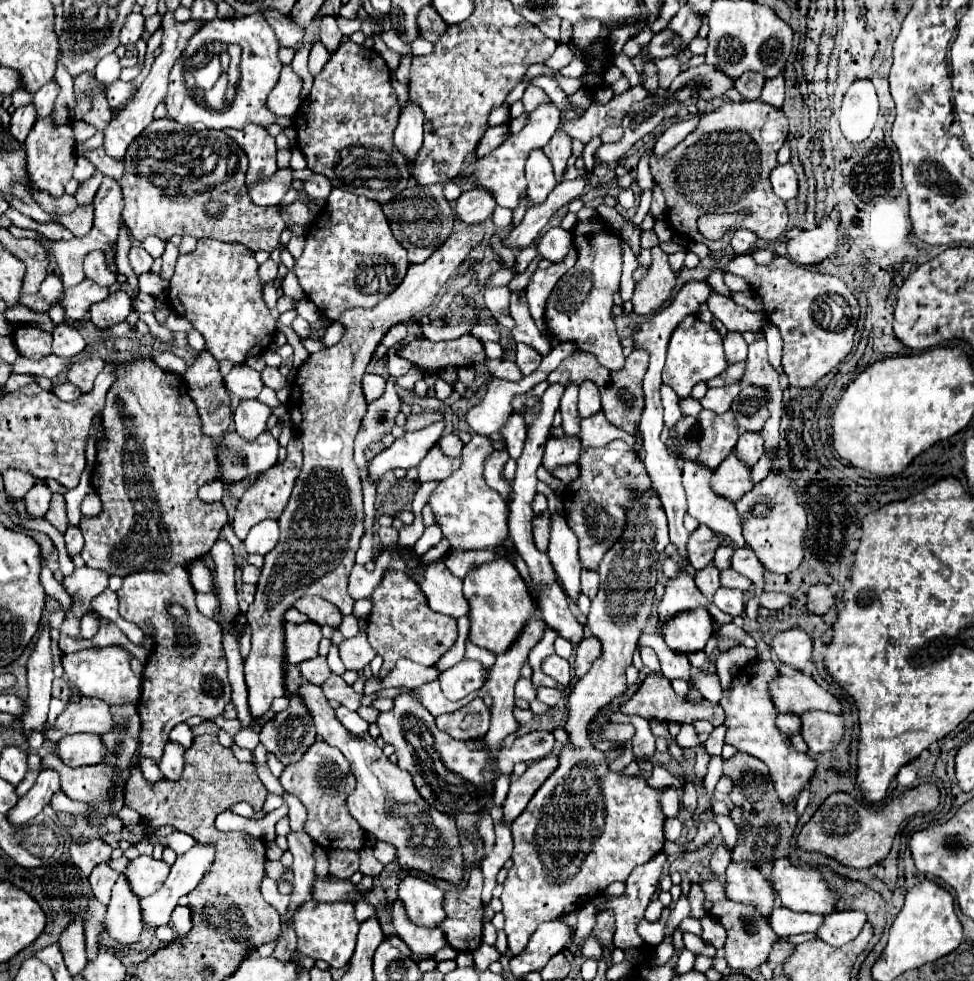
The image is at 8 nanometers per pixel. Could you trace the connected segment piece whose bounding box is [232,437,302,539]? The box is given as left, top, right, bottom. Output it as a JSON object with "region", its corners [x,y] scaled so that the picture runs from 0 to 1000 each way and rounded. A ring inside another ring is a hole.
{"region":[[[304,445],[298,448],[298,454],[296,454],[296,466],[292,472],[285,472],[281,474],[279,478],[275,478],[275,482],[269,482],[255,498],[253,503],[248,505],[244,517],[242,517],[242,525],[240,525],[240,531],[238,531],[238,537],[240,537],[240,543],[244,549],[253,549],[255,541],[259,539],[259,535],[271,531],[271,529],[285,529],[287,523],[292,521],[296,509],[298,509],[298,503],[300,503],[300,496],[302,496],[302,490],[310,478],[310,458],[308,458],[308,450],[304,450]]]}

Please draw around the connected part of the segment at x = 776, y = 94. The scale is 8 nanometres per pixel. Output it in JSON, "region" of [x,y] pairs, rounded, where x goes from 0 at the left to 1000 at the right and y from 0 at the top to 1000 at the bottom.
{"region":[[[801,74],[793,81],[786,81],[786,87],[782,91],[780,101],[784,105],[795,107],[795,109],[803,109],[803,103],[805,103],[805,74]]]}

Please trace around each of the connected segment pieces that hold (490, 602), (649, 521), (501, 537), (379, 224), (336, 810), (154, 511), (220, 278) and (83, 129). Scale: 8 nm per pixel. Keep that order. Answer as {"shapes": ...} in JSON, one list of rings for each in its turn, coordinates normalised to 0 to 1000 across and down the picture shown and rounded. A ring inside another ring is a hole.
{"shapes":[[[[507,570],[503,574],[491,576],[476,588],[476,609],[483,613],[483,647],[480,651],[499,660],[505,666],[517,666],[532,645],[536,643],[542,629],[548,625],[548,617],[542,598],[530,578],[522,570]]],[[[665,503],[661,507],[653,507],[645,517],[645,531],[641,545],[637,551],[620,566],[614,586],[616,586],[616,600],[612,611],[608,613],[604,625],[604,639],[608,647],[612,647],[620,657],[620,668],[608,682],[589,698],[587,706],[581,713],[581,739],[579,745],[583,749],[583,757],[573,768],[573,782],[567,790],[554,800],[554,804],[544,814],[538,829],[526,837],[526,853],[528,853],[528,867],[526,867],[526,886],[517,898],[515,931],[520,935],[517,949],[522,955],[522,969],[524,973],[532,973],[550,945],[559,939],[567,939],[575,933],[587,931],[598,927],[598,923],[610,918],[610,914],[618,912],[620,906],[630,898],[643,898],[651,884],[661,882],[674,870],[682,865],[682,837],[684,831],[678,823],[678,812],[682,804],[671,804],[663,798],[661,788],[653,790],[639,790],[628,788],[624,784],[622,772],[614,766],[606,751],[606,737],[614,731],[618,723],[622,723],[628,713],[639,710],[643,704],[643,682],[649,678],[649,668],[655,660],[655,651],[659,641],[669,625],[671,619],[671,596],[676,592],[676,574],[678,568],[688,554],[686,549],[686,531],[682,527],[682,519],[678,511]]],[[[487,443],[474,458],[472,478],[452,490],[439,509],[448,525],[448,533],[452,535],[456,547],[462,549],[464,560],[507,560],[522,549],[522,511],[497,488],[497,474],[505,460],[509,460],[505,448]]],[[[341,193],[337,207],[329,213],[324,225],[320,225],[316,233],[310,262],[302,268],[302,280],[306,282],[314,303],[339,327],[347,327],[349,321],[361,313],[384,313],[411,291],[417,280],[417,274],[417,254],[405,244],[390,207],[376,201],[368,201],[353,193]]],[[[324,753],[306,778],[292,782],[287,790],[287,798],[292,806],[306,812],[314,823],[316,833],[312,839],[312,847],[322,855],[324,861],[329,861],[335,867],[349,865],[349,867],[366,867],[366,870],[370,870],[376,863],[376,847],[357,829],[355,812],[363,806],[366,792],[361,792],[359,778],[349,768],[349,764],[337,759],[333,753]]],[[[152,364],[123,370],[117,378],[117,392],[109,403],[105,431],[107,445],[99,452],[99,472],[92,488],[105,511],[105,521],[99,527],[82,529],[82,539],[88,551],[84,560],[88,578],[129,588],[131,584],[142,582],[175,584],[181,576],[191,578],[193,574],[207,570],[224,549],[234,525],[228,513],[211,513],[203,509],[205,494],[226,486],[226,474],[222,450],[207,441],[205,423],[199,409],[193,405],[187,382],[166,378]]],[[[203,244],[197,258],[183,262],[170,307],[179,319],[191,323],[207,339],[211,356],[224,368],[253,370],[257,364],[271,360],[283,339],[281,325],[269,305],[265,268],[261,258],[251,254],[251,250]]],[[[77,122],[74,125],[74,131],[79,145],[86,145],[95,140],[100,135],[98,129],[84,122]]]]}

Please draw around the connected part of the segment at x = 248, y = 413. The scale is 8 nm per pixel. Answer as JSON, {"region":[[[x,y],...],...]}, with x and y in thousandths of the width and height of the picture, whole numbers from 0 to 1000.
{"region":[[[246,409],[240,419],[240,437],[253,450],[261,450],[271,437],[277,425],[277,415],[267,409]]]}

